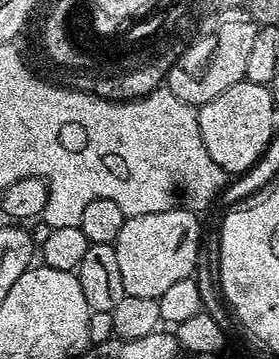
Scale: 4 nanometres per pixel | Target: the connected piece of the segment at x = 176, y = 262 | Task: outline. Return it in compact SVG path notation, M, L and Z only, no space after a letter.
M179 208L129 216L120 236L112 243L126 296L159 298L171 284L191 277L198 262L198 245L202 242L202 226L193 209Z

